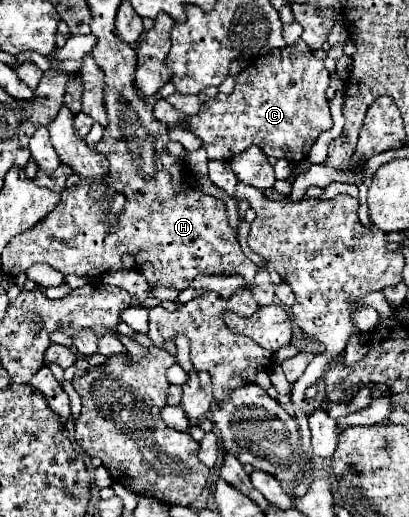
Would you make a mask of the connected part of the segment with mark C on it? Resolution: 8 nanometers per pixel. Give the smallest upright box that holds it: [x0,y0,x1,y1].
[154,39,332,165]

